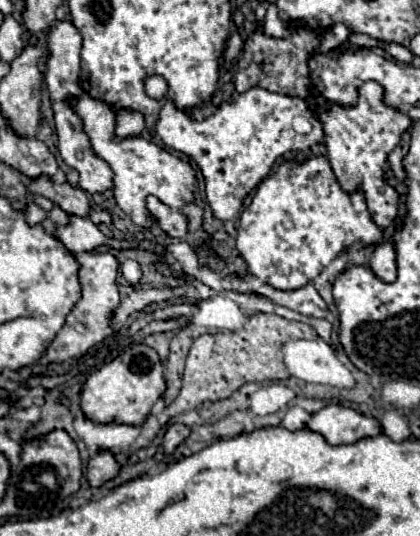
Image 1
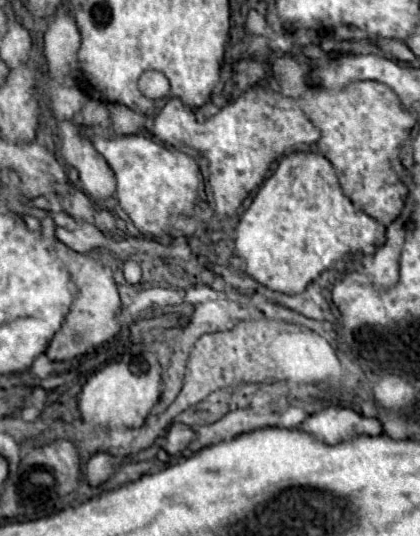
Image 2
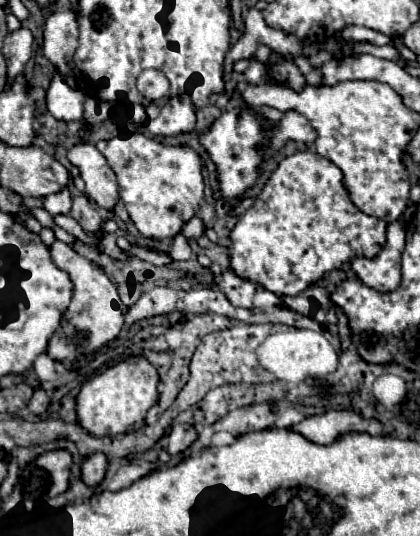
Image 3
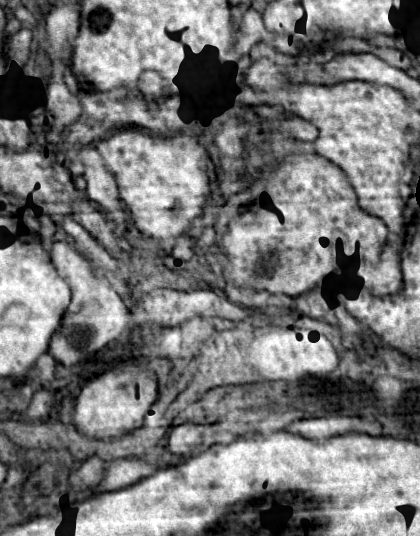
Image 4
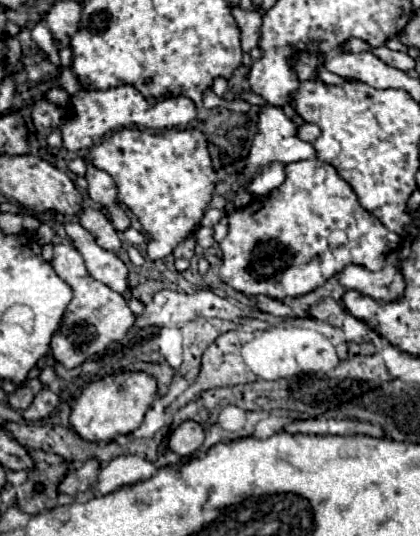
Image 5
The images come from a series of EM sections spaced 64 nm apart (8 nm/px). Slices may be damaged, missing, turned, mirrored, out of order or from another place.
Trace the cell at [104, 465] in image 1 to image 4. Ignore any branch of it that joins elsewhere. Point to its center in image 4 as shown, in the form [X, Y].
[88, 476]

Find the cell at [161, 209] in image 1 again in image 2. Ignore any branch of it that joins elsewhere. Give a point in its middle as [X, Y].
[183, 227]

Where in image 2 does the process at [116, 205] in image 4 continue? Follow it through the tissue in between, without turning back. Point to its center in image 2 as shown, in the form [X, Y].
[99, 181]

